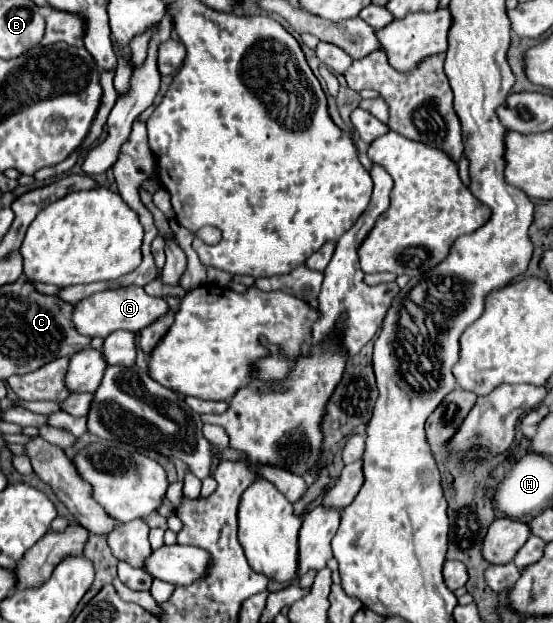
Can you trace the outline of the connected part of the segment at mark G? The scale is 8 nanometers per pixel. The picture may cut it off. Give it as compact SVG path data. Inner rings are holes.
M127 286L127 288L115 288L115 290L105 290L97 292L81 302L77 302L73 310L73 324L75 330L81 335L105 338L109 332L115 330L129 330L129 332L139 332L159 316L167 312L167 304L163 298L149 296L141 286Z

